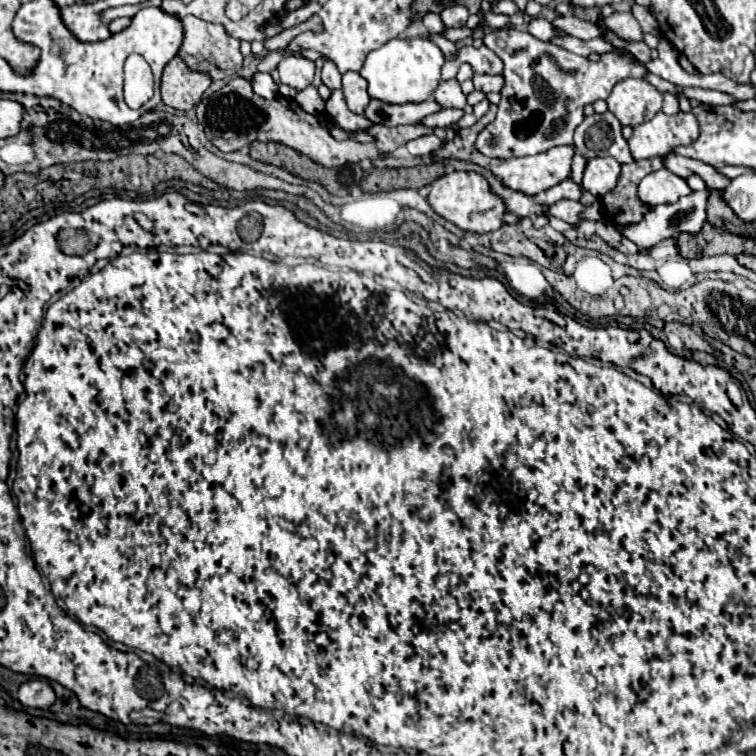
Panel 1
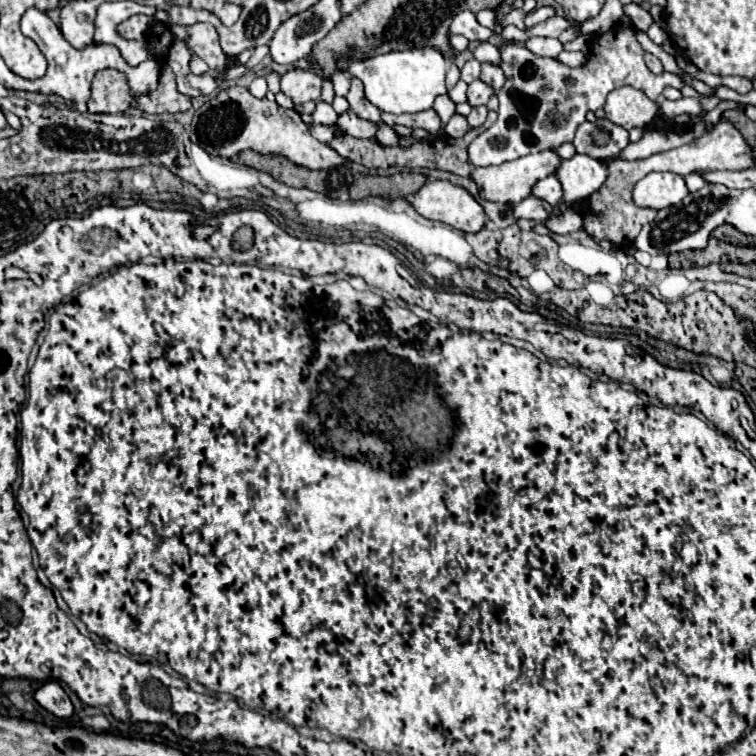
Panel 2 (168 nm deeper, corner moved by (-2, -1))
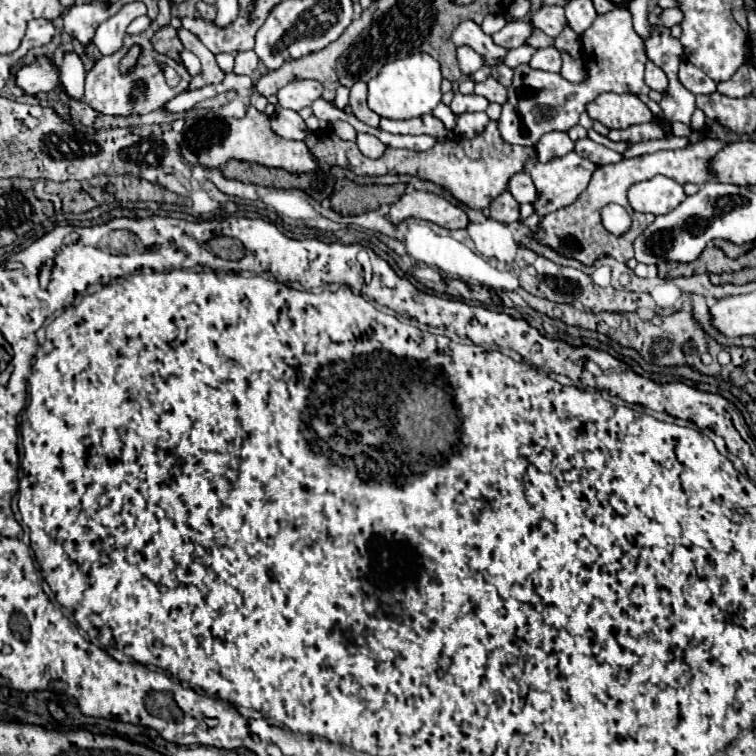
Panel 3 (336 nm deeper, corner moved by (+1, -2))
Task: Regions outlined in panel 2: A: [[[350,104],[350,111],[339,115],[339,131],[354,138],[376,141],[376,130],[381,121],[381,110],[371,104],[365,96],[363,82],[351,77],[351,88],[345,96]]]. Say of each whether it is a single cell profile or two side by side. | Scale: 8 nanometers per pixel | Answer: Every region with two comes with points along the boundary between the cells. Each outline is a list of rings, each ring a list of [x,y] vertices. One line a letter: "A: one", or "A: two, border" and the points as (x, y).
A: two, border (350, 110), (360, 117), (377, 124)

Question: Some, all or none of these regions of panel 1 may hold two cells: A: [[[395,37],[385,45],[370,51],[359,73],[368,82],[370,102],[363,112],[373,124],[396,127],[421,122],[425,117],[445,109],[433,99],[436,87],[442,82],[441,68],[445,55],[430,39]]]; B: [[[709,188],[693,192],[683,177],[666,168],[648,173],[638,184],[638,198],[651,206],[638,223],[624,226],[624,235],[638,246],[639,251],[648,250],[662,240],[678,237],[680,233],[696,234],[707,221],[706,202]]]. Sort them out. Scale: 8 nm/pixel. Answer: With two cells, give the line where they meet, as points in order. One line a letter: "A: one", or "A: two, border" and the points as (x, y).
A: two, border (371, 98), (398, 104), (418, 102), (432, 98)
B: two, border (692, 193), (682, 196), (673, 203), (651, 206)

